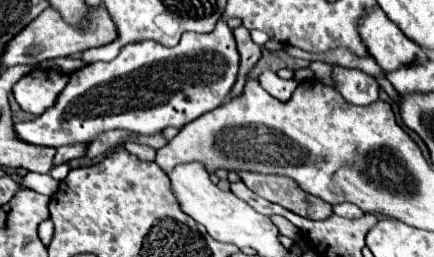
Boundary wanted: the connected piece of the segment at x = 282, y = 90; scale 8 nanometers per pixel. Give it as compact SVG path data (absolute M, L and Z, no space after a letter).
M265 71L259 75L259 83L265 87L267 93L271 93L273 97L287 101L291 97L291 93L295 91L295 87L299 85L295 79L281 79L277 73L273 71Z

